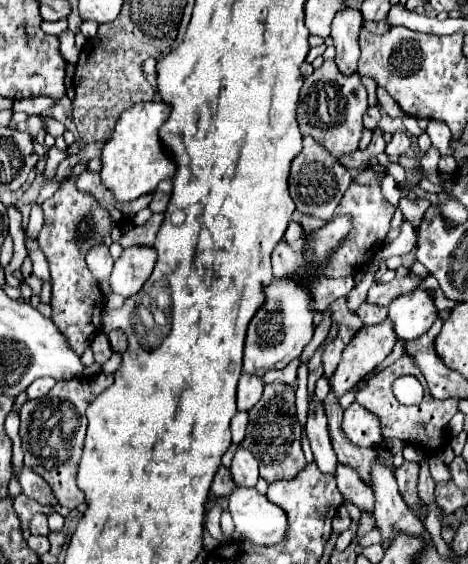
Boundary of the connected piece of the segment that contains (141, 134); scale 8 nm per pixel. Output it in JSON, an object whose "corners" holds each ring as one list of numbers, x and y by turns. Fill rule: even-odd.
{"corners":[[142,101,126,109,114,129,110,141,102,149,102,181,114,193,118,201,132,201,140,195,146,195,156,189,164,179,172,179,176,173,174,157,164,151,162,141,158,139,158,129,166,121,170,109,164,101]]}

